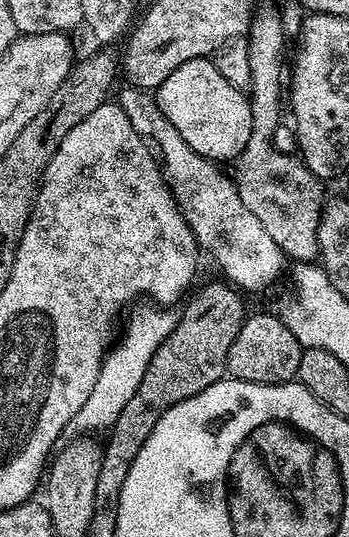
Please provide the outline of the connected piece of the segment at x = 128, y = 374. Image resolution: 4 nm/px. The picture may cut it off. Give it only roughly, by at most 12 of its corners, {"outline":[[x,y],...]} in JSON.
{"outline":[[138,302],[72,425],[98,434],[136,394],[152,354],[178,324]]}

